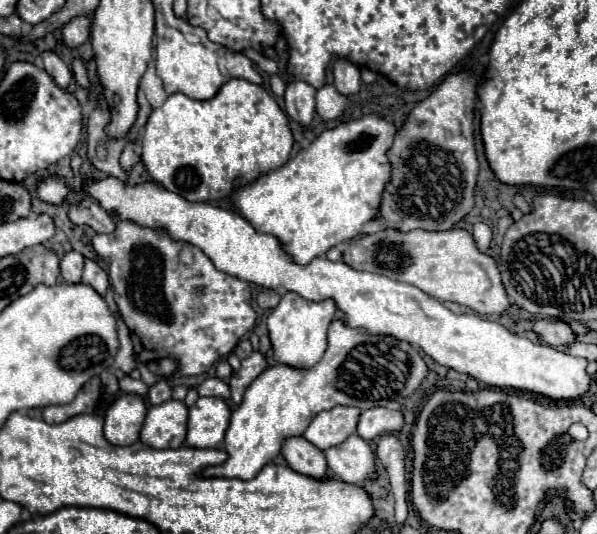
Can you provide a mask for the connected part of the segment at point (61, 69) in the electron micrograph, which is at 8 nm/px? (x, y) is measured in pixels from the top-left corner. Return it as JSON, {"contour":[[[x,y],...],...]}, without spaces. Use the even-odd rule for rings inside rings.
{"contour":[[[44,52],[44,54],[40,56],[40,60],[42,60],[44,70],[46,70],[46,72],[52,76],[52,80],[56,82],[56,86],[60,86],[62,90],[66,90],[68,84],[70,84],[70,80],[72,80],[72,72],[68,70],[68,66],[66,66],[54,52]]]}

